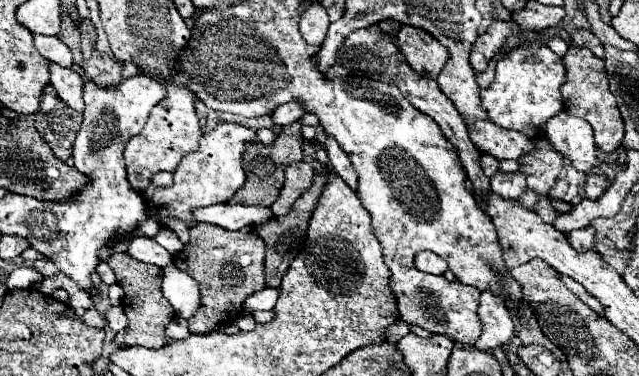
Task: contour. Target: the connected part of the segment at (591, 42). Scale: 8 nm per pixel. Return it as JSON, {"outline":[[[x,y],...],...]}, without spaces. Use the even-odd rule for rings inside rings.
{"outline":[[[579,29],[579,31],[575,31],[571,37],[569,37],[569,45],[575,45],[575,47],[587,47],[587,49],[591,49],[597,57],[605,57],[605,51],[603,51],[603,45],[601,45],[601,41],[591,33],[591,31],[587,31],[587,29]]]}

